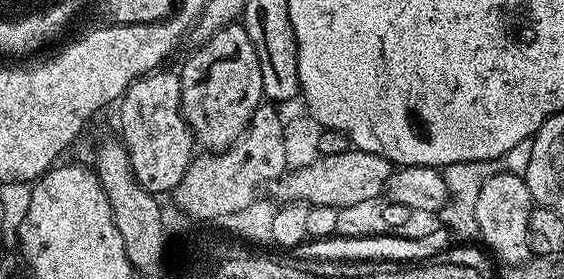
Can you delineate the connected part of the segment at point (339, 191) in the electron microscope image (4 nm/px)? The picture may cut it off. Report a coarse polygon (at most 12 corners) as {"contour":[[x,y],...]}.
{"contour":[[351,149],[295,167],[282,199],[358,207],[383,198],[392,165]]}

